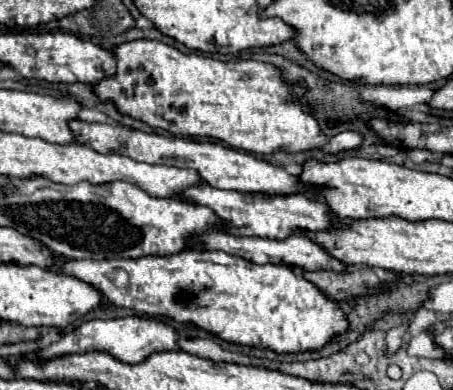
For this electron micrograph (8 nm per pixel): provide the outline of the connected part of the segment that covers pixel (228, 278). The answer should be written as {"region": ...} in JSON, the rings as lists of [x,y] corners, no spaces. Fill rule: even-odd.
{"region":[[[183,250],[169,256],[143,256],[135,260],[67,258],[65,264],[55,262],[55,268],[91,284],[113,306],[197,324],[227,342],[271,348],[279,354],[317,350],[347,328],[341,306],[323,296],[301,272],[283,264],[259,266],[219,250]],[[117,272],[127,274],[123,284],[115,282]]]}

